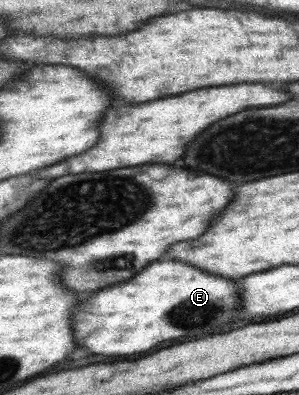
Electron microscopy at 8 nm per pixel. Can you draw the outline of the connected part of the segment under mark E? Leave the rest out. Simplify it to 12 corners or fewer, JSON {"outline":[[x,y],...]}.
{"outline":[[162,257],[88,297],[78,347],[144,353],[218,334],[236,283]]}

